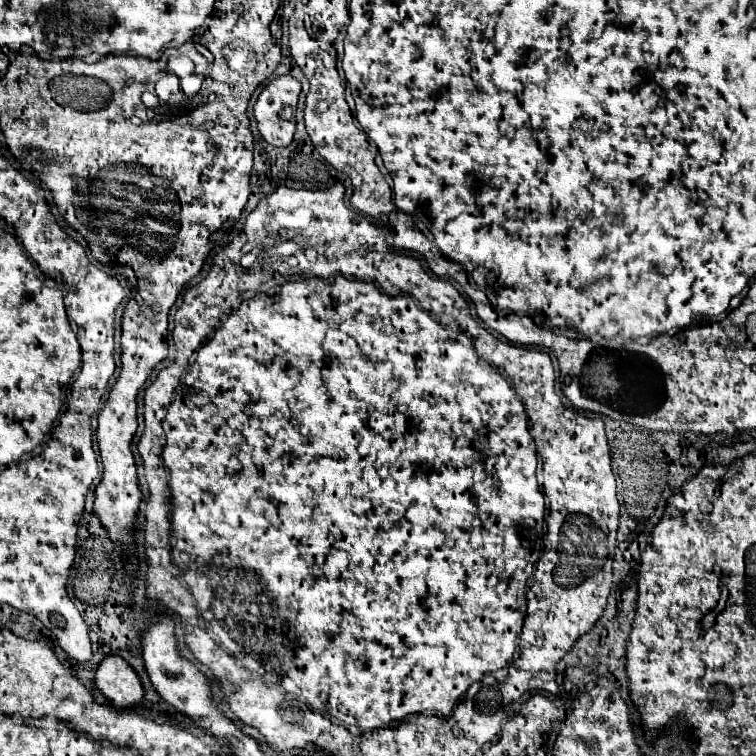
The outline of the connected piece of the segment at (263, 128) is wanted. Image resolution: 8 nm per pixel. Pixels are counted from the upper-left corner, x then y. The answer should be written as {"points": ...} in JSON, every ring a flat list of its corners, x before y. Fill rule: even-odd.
{"points":[[286,74,274,78,258,96,254,106,254,116,258,122,258,130,262,138,272,146,288,146,292,142,296,122,284,120,280,114,284,108,294,108,298,104,300,82]]}

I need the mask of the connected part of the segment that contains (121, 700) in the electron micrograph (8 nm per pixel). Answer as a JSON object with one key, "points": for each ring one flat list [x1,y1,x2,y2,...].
{"points":[[106,656,96,670,96,686,118,710,128,710,144,700,138,674,120,656]]}

